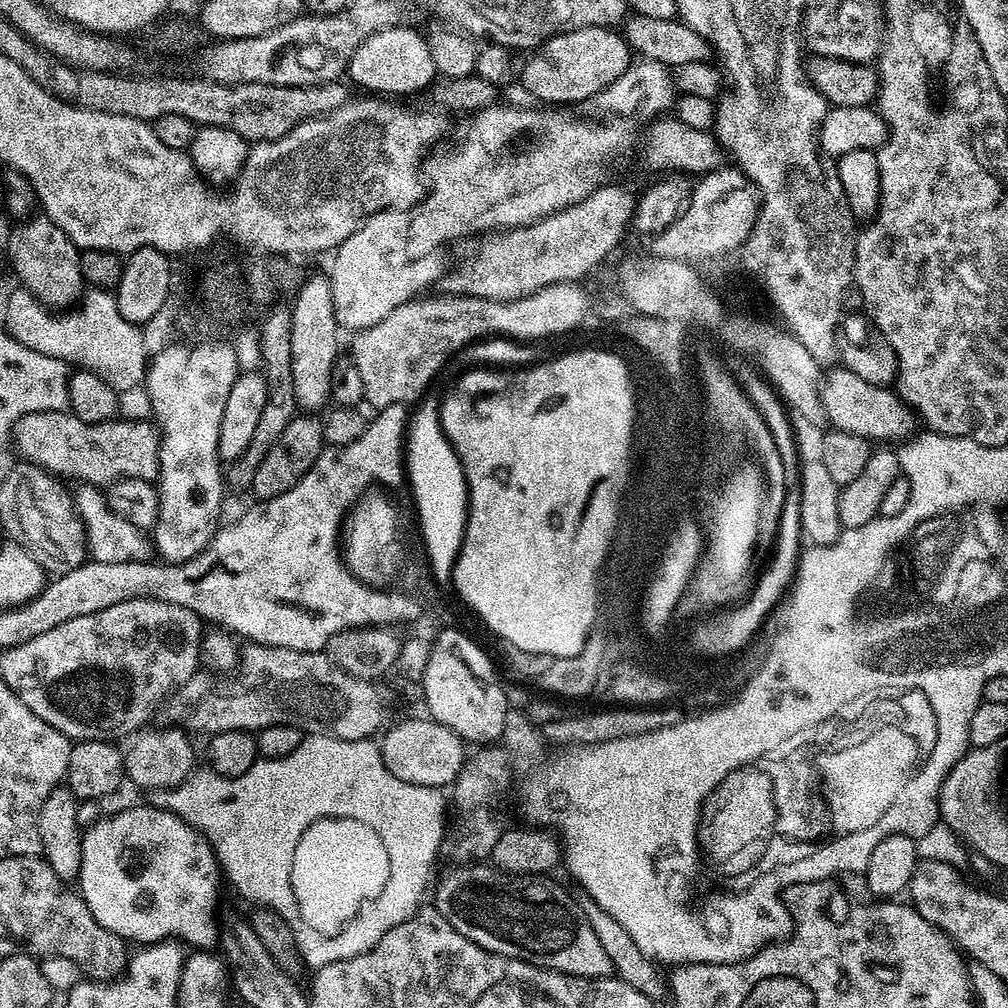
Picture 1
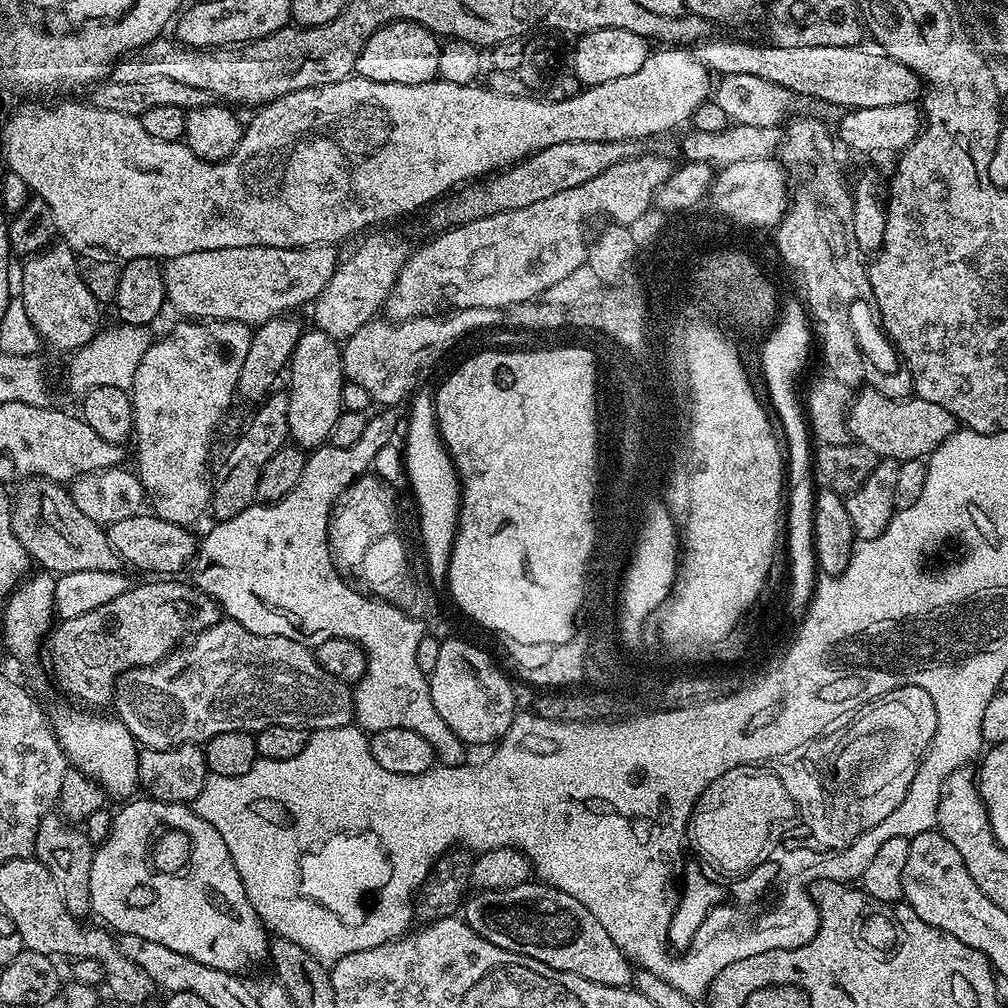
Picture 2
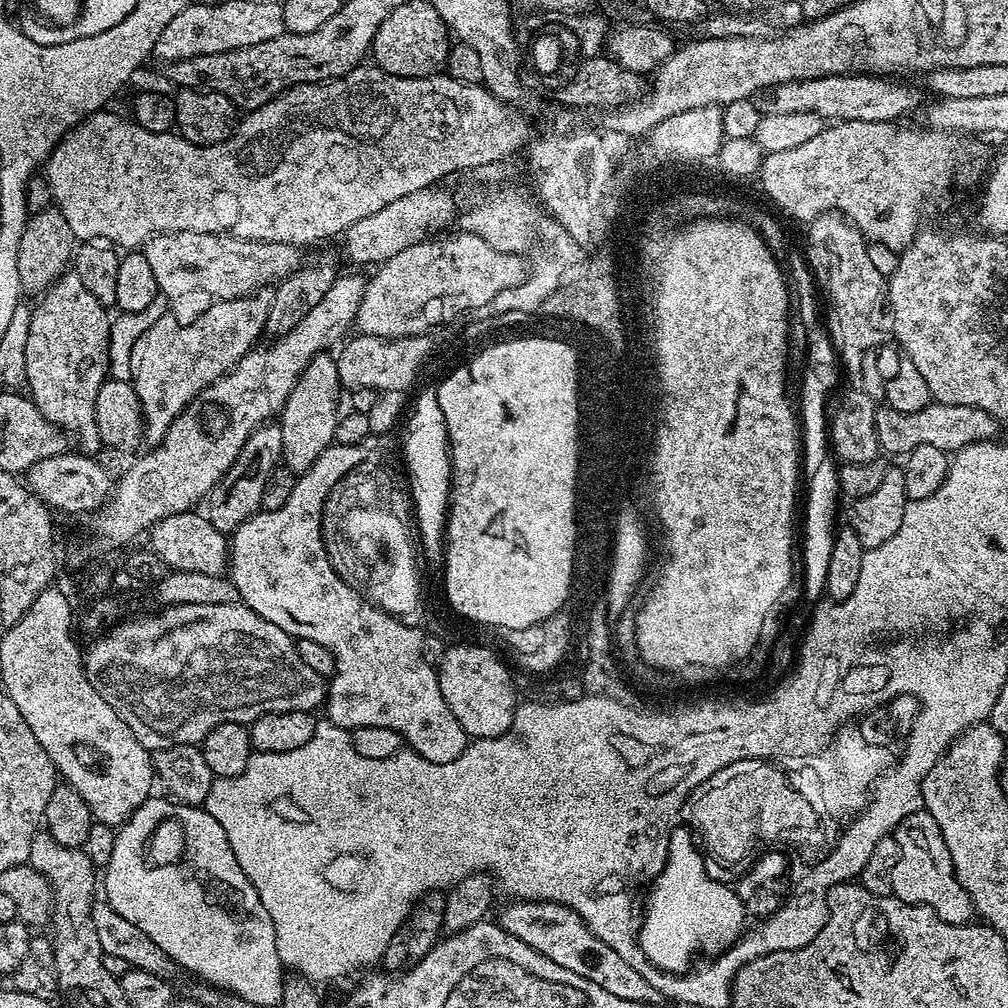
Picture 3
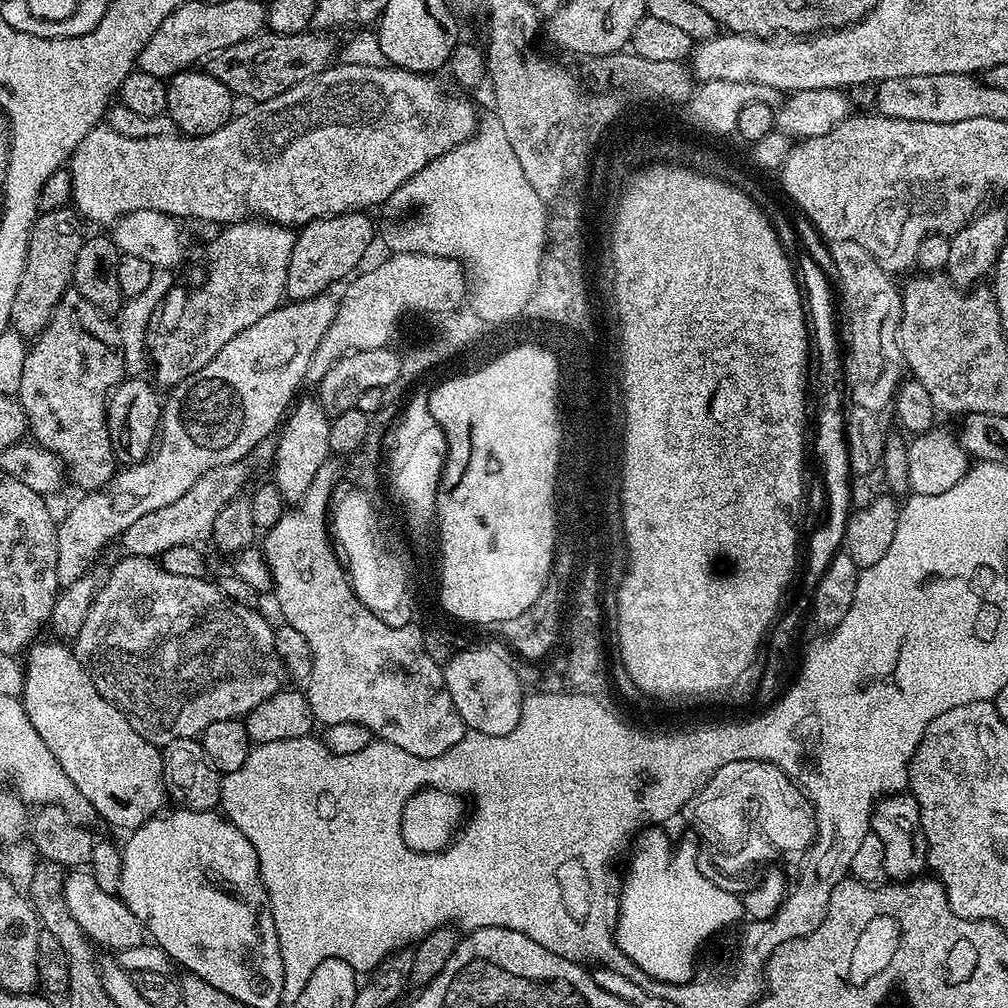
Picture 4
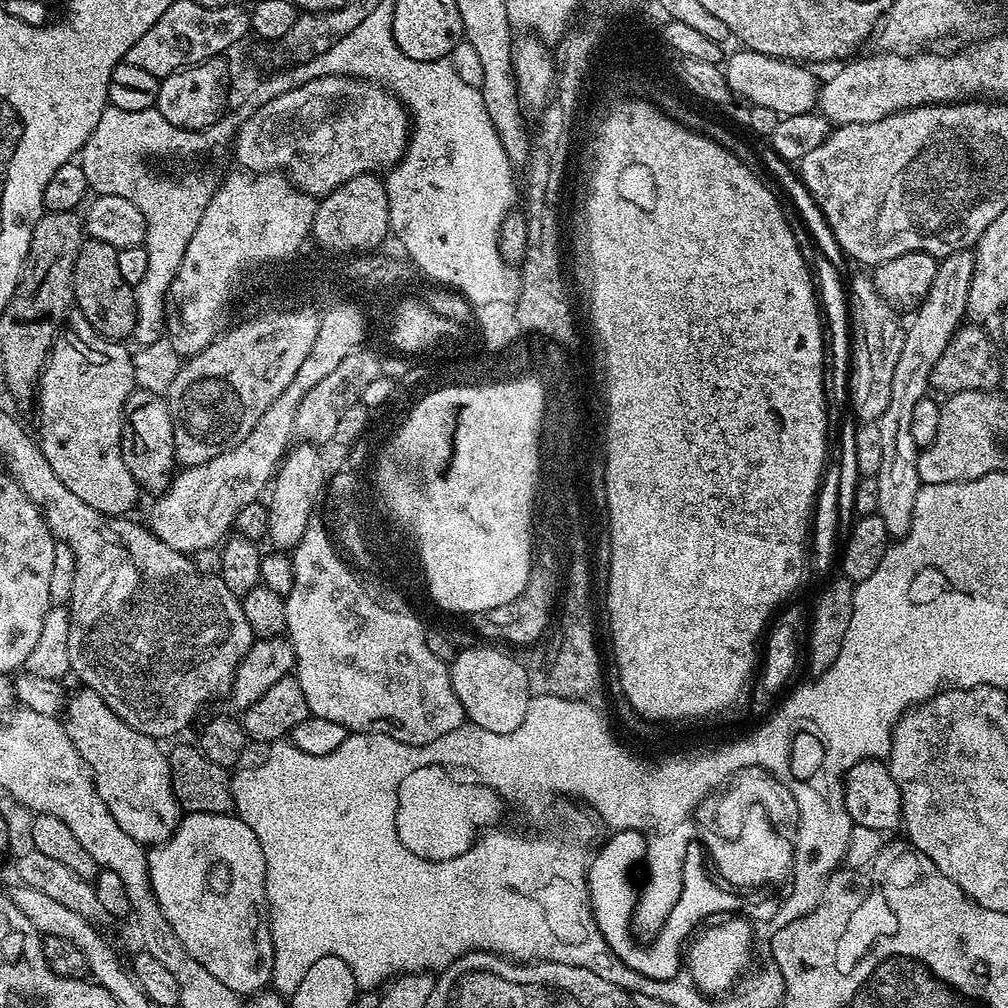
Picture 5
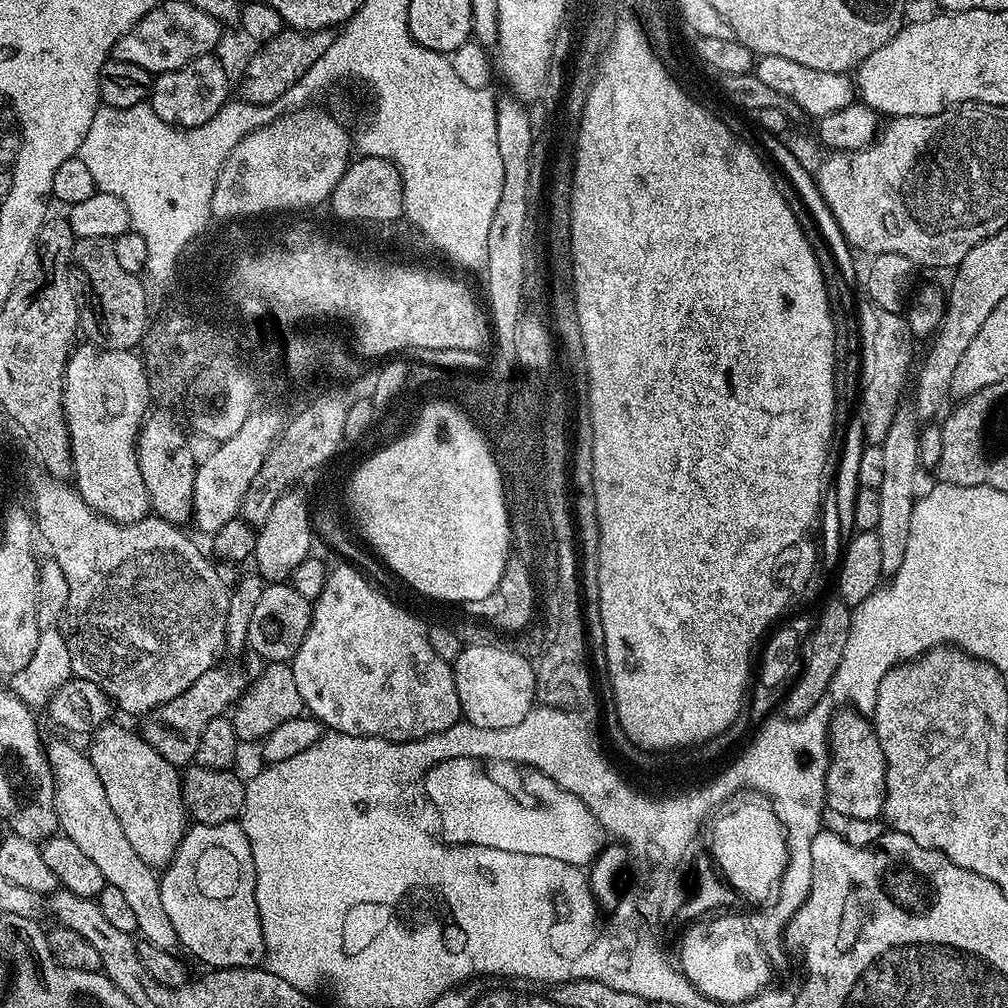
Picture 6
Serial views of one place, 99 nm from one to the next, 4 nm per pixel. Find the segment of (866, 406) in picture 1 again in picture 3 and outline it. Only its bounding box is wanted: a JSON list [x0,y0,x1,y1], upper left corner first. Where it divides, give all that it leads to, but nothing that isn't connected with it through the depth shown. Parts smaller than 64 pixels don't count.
[876,403,998,458]

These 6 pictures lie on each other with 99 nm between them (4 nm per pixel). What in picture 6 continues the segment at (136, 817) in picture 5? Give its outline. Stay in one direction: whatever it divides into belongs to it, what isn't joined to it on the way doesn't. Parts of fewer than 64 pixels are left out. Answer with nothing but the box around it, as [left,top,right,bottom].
[86,722,190,870]

